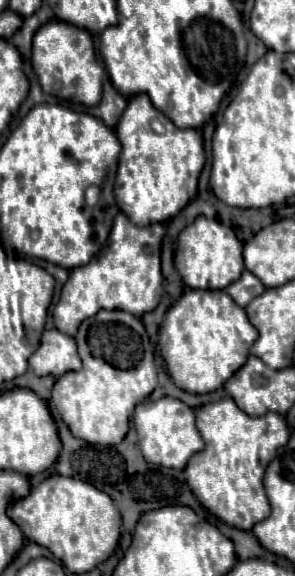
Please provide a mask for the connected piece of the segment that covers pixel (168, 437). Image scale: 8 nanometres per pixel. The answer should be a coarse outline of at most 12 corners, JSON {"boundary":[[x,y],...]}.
{"boundary":[[172,397],[136,405],[148,463],[184,469],[202,451],[194,411]]}

